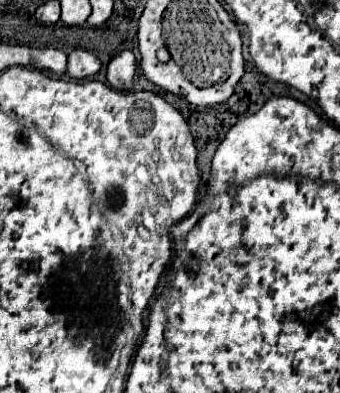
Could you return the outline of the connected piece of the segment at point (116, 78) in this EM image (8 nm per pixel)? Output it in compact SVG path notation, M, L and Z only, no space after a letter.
M120 51L108 63L108 83L114 89L130 89L136 75L136 57L132 51Z

